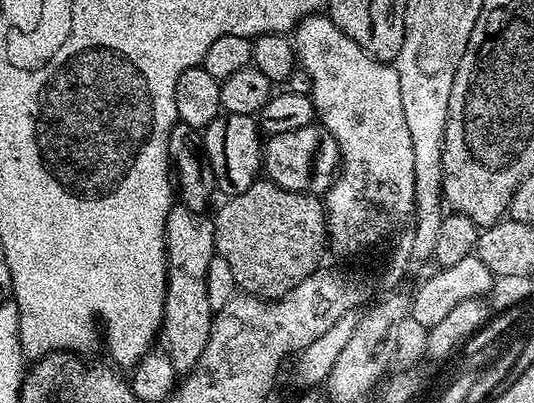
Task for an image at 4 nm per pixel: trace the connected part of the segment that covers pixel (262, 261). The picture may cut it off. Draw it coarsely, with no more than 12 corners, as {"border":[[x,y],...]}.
{"border":[[267,178],[212,217],[242,293],[280,300],[322,267],[325,205]]}

